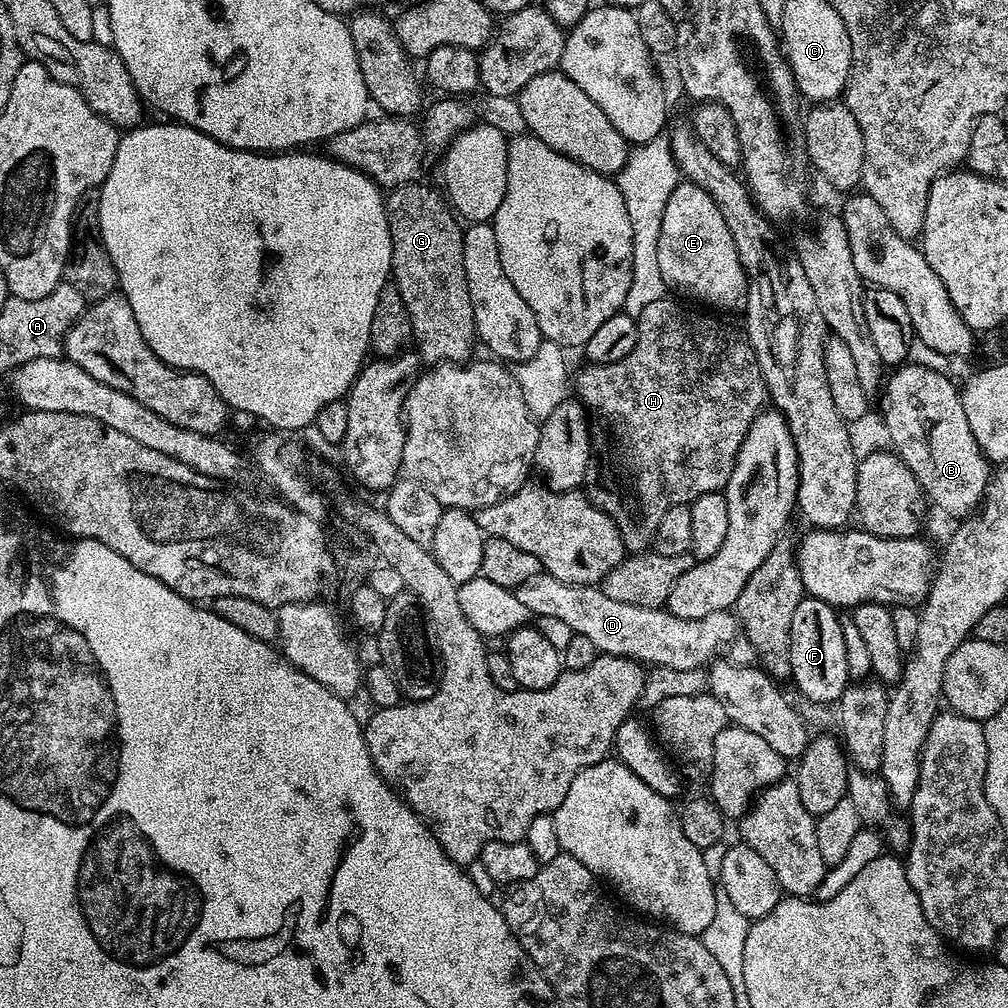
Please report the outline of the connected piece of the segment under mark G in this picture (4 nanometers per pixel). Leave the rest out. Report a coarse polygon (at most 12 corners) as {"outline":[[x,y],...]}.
{"outline":[[439,187],[386,196],[391,279],[425,365],[477,343],[464,228]]}

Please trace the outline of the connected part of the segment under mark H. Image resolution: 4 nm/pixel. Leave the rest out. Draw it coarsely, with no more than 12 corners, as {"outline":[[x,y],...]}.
{"outline":[[671,298],[583,365],[590,499],[644,554],[766,404],[745,333]]}

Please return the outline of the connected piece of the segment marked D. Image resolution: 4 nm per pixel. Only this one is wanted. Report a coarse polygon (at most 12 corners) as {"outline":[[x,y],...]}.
{"outline":[[543,570],[514,591],[597,653],[703,669],[742,636],[731,611],[683,620]]}

